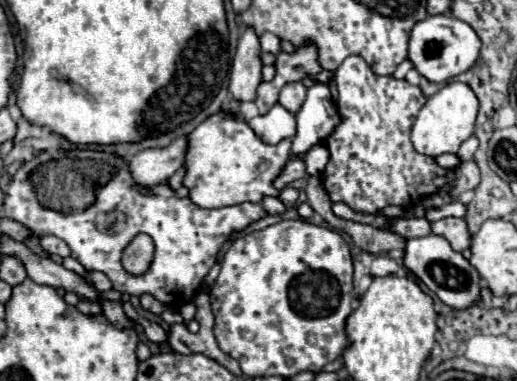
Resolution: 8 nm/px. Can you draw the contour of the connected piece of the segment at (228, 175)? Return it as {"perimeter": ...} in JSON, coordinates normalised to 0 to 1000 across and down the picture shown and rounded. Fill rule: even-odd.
{"perimeter":[[[422,291],[391,318],[368,354],[356,412],[360,459],[352,486],[364,496],[364,517],[383,543],[437,543],[472,528],[503,533],[507,517],[538,517],[526,491],[526,470],[542,454],[542,438],[561,417],[565,365],[545,365],[534,381],[511,375],[487,333],[441,291]]]}

